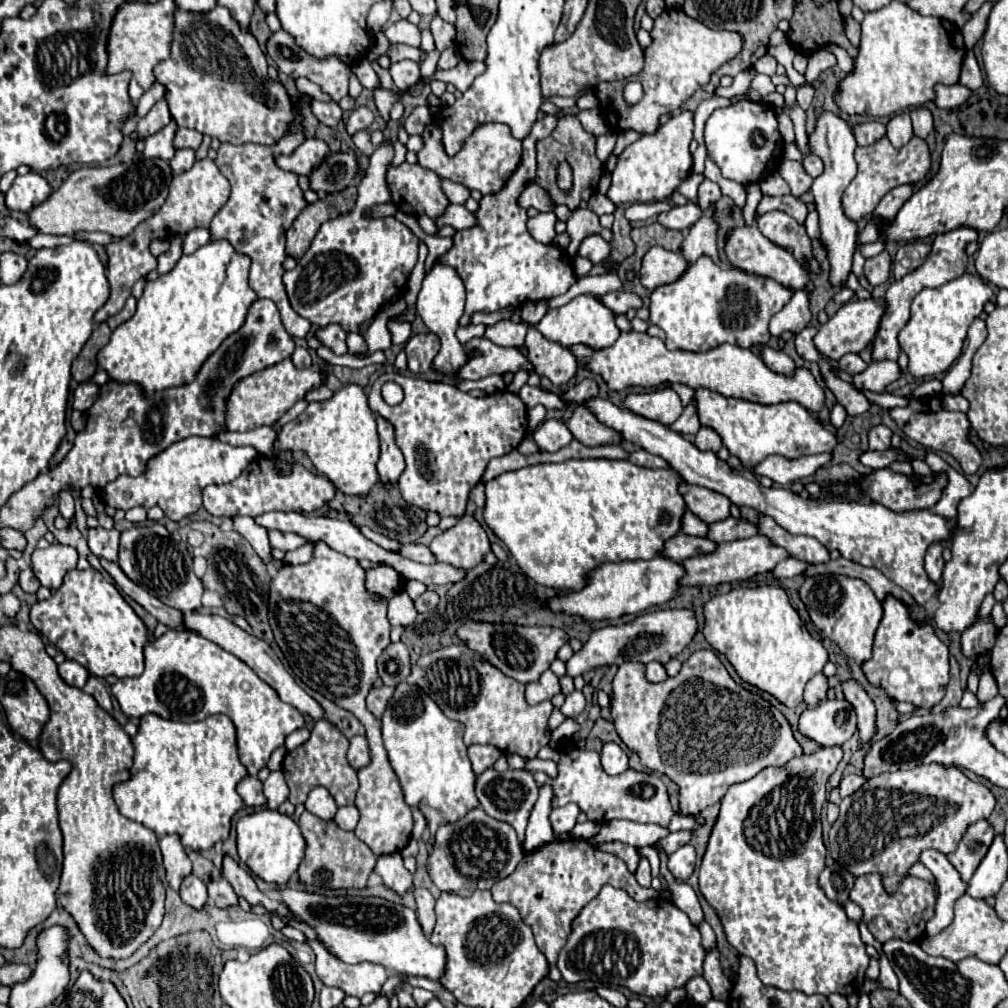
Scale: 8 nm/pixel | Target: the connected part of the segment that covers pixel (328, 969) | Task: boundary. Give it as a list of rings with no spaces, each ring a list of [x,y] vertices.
[[[308,941],[316,953],[316,975],[328,987],[338,987],[346,995],[362,997],[364,993],[380,993],[384,981],[388,979],[388,969],[374,963],[358,963],[346,965],[338,961],[332,953],[328,953],[318,941]]]

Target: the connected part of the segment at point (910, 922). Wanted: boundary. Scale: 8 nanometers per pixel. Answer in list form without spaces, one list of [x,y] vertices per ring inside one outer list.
[[[868,873],[856,879],[854,891],[850,893],[850,899],[862,907],[864,911],[864,923],[868,925],[868,931],[874,935],[878,943],[886,943],[890,939],[902,939],[902,941],[920,941],[926,935],[926,921],[934,917],[934,905],[936,905],[936,889],[932,881],[918,879],[918,877],[904,877],[898,883],[898,889],[894,895],[886,893],[882,887],[882,875],[880,873]]]

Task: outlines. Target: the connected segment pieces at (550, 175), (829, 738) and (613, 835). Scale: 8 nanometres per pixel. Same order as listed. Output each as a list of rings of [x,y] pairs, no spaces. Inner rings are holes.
[[[562,115],[554,133],[550,137],[546,137],[544,141],[538,141],[538,171],[536,171],[534,183],[548,191],[554,205],[566,205],[570,211],[574,211],[596,193],[598,181],[604,171],[602,171],[602,163],[594,155],[594,147],[596,147],[596,137],[586,133],[574,115]],[[562,161],[568,161],[574,169],[574,185],[568,195],[562,193],[556,185],[558,163],[562,163]]]
[[[824,699],[820,701],[816,707],[806,707],[798,719],[798,731],[816,741],[818,745],[830,747],[830,745],[842,745],[846,739],[852,737],[852,733],[856,731],[856,713],[852,709],[852,705],[846,699]]]
[[[614,819],[614,821],[608,821],[602,825],[598,835],[594,835],[590,839],[590,845],[596,847],[596,845],[608,843],[608,841],[620,841],[620,843],[628,843],[636,849],[642,849],[648,845],[654,845],[668,833],[670,831],[660,825],[640,825],[640,823],[632,823],[632,821]]]

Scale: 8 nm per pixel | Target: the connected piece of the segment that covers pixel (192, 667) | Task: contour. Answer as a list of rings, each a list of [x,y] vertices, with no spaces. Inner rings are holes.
[[[168,629],[144,647],[144,657],[146,669],[140,677],[118,679],[110,687],[122,713],[136,719],[154,713],[168,721],[202,721],[208,715],[224,713],[236,727],[238,755],[250,775],[268,763],[270,753],[284,745],[286,735],[304,727],[302,713],[286,705],[244,661],[196,633]]]

